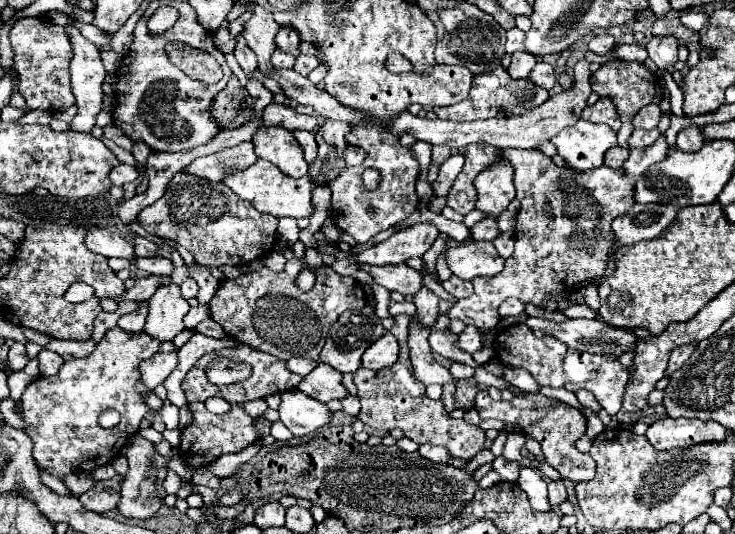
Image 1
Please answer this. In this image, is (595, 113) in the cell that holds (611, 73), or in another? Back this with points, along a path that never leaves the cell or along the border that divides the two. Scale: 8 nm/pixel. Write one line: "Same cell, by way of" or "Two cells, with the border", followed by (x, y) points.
Two cells, with the border (600, 97), (608, 97), (608, 99), (611, 99), (612, 103), (614, 103), (614, 105), (616, 106), (622, 124), (622, 128), (617, 132)

